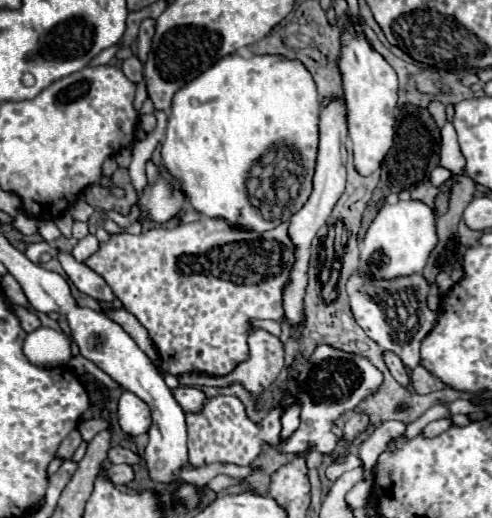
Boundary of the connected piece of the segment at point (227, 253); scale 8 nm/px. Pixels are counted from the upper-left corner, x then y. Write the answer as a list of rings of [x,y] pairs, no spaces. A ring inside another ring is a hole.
[[[137,203],[125,215],[110,211],[106,212],[106,217],[123,231],[113,233],[109,235],[109,241],[99,243],[99,249],[85,261],[85,265],[101,275],[115,297],[123,301],[125,309],[147,327],[155,347],[159,349],[165,371],[173,375],[189,371],[227,375],[237,363],[247,359],[249,319],[285,321],[281,291],[293,265],[293,243],[287,235],[287,223],[265,233],[245,233],[229,227],[223,219],[203,217],[173,229],[151,229],[141,235],[131,235],[125,229],[137,221]]]

